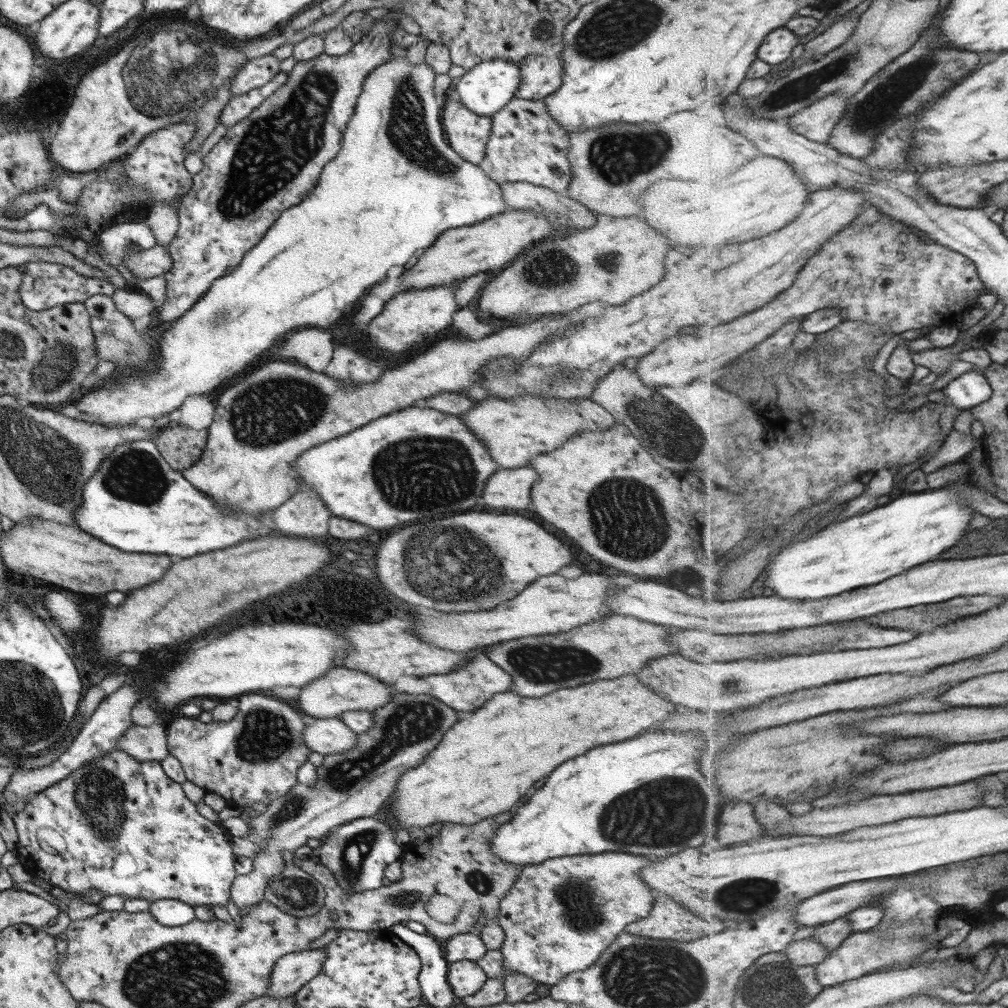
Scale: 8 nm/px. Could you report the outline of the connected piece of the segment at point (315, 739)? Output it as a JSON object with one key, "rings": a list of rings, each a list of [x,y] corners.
{"rings":[[[318,719],[314,724],[304,724],[302,736],[311,751],[320,754],[342,754],[352,750],[359,741],[342,720]]]}

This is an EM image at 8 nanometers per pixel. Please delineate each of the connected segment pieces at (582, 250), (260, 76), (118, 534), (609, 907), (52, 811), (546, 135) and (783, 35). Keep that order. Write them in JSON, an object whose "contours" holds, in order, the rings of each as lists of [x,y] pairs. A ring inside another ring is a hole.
{"contours":[[[[592,211],[596,217],[596,224],[590,228],[581,230],[574,236],[559,238],[554,236],[546,241],[534,243],[518,256],[509,266],[501,270],[480,296],[478,308],[482,312],[488,312],[486,318],[532,318],[540,314],[564,314],[573,311],[595,300],[604,301],[607,304],[618,307],[625,305],[633,296],[652,288],[658,284],[666,272],[664,258],[670,250],[670,244],[666,236],[652,230],[646,220],[640,218],[614,218],[606,214],[598,214]]],[[[273,53],[249,58],[231,80],[229,88],[231,97],[266,84],[275,74],[281,72],[281,64],[282,60],[279,60]]],[[[152,439],[125,442],[110,452],[83,488],[82,504],[75,510],[75,524],[95,539],[124,552],[194,556],[202,552],[234,546],[242,541],[263,538],[274,530],[260,524],[260,516],[250,516],[230,507],[216,506],[206,494],[196,490],[180,471],[174,470],[156,449]]],[[[603,852],[554,857],[540,864],[524,864],[517,882],[501,900],[494,922],[504,930],[506,939],[500,951],[504,955],[505,975],[522,973],[537,984],[555,985],[567,974],[590,968],[609,944],[624,933],[626,926],[646,918],[653,907],[654,892],[641,877],[641,870],[652,864],[644,855]]],[[[115,748],[114,750],[110,750],[105,756],[82,764],[80,768],[71,772],[65,779],[59,780],[56,784],[31,796],[27,800],[27,803],[22,808],[19,808],[18,812],[12,818],[16,832],[18,833],[18,844],[15,850],[19,858],[19,863],[30,872],[32,877],[43,878],[54,887],[59,886],[65,891],[76,894],[82,894],[90,889],[96,889],[97,891],[103,892],[105,897],[119,894],[127,896],[128,899],[145,898],[149,902],[160,899],[174,899],[185,902],[191,907],[203,904],[226,906],[228,899],[231,898],[230,889],[237,877],[236,870],[234,869],[234,860],[237,856],[234,855],[234,851],[230,847],[232,836],[228,833],[225,826],[202,817],[196,811],[196,805],[188,800],[182,790],[181,784],[168,778],[168,775],[161,767],[161,763],[158,761],[138,762],[129,754],[126,754],[126,752]],[[44,830],[54,830],[54,832],[58,832],[64,838],[64,850],[60,850],[60,854],[47,853],[40,846],[38,843],[38,834],[40,832],[44,834]]],[[[514,98],[492,117],[492,132],[485,154],[492,163],[489,175],[492,181],[499,186],[508,182],[528,182],[559,193],[568,189],[572,178],[567,157],[569,135],[553,119],[543,100]]],[[[788,27],[780,28],[774,31],[762,45],[759,58],[768,61],[768,64],[789,63],[794,54],[794,48],[800,43],[800,37],[797,32],[788,30]]]]}

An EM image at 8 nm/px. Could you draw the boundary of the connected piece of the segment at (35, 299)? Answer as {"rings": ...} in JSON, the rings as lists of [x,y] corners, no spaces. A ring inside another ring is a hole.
{"rings":[[[30,261],[23,269],[22,282],[19,288],[19,297],[22,304],[32,311],[44,311],[58,305],[84,303],[90,296],[104,294],[112,296],[113,283],[98,277],[78,274],[73,268],[65,264],[51,263],[50,261]]]}

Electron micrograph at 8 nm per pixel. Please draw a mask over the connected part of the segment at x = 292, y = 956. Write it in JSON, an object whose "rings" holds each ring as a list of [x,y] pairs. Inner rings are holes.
{"rings":[[[325,947],[291,952],[281,956],[274,965],[268,996],[287,997],[298,992],[307,982],[318,976],[327,957]]]}

